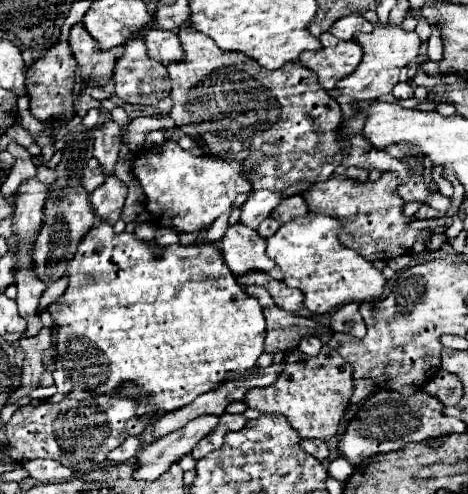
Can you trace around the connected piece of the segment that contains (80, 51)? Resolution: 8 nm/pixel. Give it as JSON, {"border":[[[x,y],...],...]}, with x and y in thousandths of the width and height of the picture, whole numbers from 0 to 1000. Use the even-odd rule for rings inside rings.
{"border":[[[175,49],[154,53],[145,89],[150,89],[154,113],[167,126],[175,166],[184,166],[184,170],[205,166],[205,174],[214,174],[214,178],[226,174],[231,162],[239,158],[239,142],[244,142],[252,105],[244,97],[226,101],[226,105],[205,101],[205,89],[197,85],[192,69],[175,57]]]}

